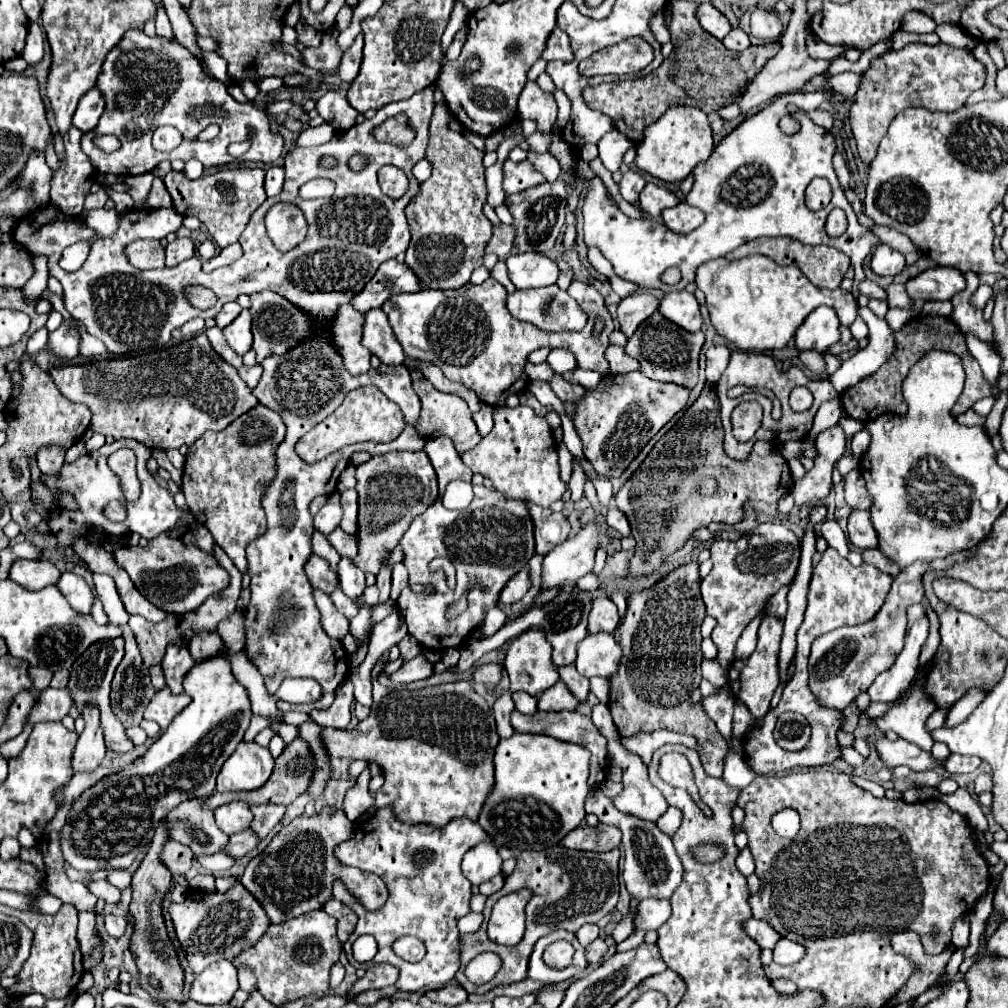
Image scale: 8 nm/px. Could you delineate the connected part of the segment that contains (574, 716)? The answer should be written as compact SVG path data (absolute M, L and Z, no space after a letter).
M512 711L512 727L518 733L544 733L544 735L552 735L554 739L560 741L568 741L568 743L578 743L582 747L586 747L592 753L592 765L590 765L590 781L588 785L592 789L598 789L604 781L606 781L606 769L608 769L608 749L604 743L604 737L600 735L600 731L596 731L596 725L592 723L592 719L588 715L582 715L580 711L554 711L554 713L544 713L538 711L534 715L522 715L520 711Z

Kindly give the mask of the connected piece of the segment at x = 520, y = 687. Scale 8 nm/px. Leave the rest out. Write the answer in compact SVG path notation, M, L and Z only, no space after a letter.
M528 629L512 641L512 645L508 647L508 653L506 653L504 667L510 677L510 689L508 689L510 693L526 691L536 697L538 693L550 689L558 681L558 669L552 663L552 647L550 647L544 631L540 631L540 629Z

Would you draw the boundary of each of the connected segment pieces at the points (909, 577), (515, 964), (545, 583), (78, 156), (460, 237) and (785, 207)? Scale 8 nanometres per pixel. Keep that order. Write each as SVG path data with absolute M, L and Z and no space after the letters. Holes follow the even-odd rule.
M970 547L968 551L952 553L946 559L932 559L924 563L914 563L900 571L898 577L894 577L892 589L886 597L884 607L880 613L862 625L854 627L840 627L826 635L820 635L812 643L812 653L808 659L808 687L816 695L816 701L824 707L832 707L842 711L848 707L858 693L866 691L872 681L892 667L896 655L904 647L904 635L906 635L906 607L912 603L924 601L924 587L922 587L922 575L928 571L944 571L956 563L966 563L976 555L976 547Z
M562 845L550 847L546 851L522 851L516 857L516 869L510 877L506 877L504 887L490 895L486 901L486 909L483 910L484 920L480 926L480 931L474 935L464 935L464 947L462 947L462 965L460 971L456 973L456 981L468 991L468 993L488 993L490 989L498 985L510 985L510 983L520 983L528 977L528 959L534 949L534 943L556 929L566 929L570 933L576 933L584 923L596 923L602 919L606 913L612 913L616 903L618 903L618 849L612 849L608 853L588 853L588 851L574 851L566 849ZM576 865L576 871L574 867ZM512 885L524 885L532 889L534 897L526 905L526 935L524 939L514 945L514 947L504 947L498 943L492 943L488 939L487 926L490 919L494 903L504 897L506 893L512 893ZM496 951L502 957L502 969L494 977L494 981L486 985L472 985L466 975L464 967L476 957L476 955Z
M590 521L574 537L556 545L544 557L542 589L574 587L580 577L592 571L594 557L600 547L600 523Z
M70 125L68 135L64 135L66 161L60 163L58 171L54 171L50 191L50 197L60 205L60 211L72 217L80 217L84 199L96 179L96 169L80 149L80 137L82 131Z
M444 103L434 107L432 123L430 123L430 143L426 151L426 159L432 163L432 177L420 185L420 193L406 207L406 217L410 223L412 241L406 249L406 263L414 269L420 283L430 289L460 289L468 283L470 273L482 265L484 247L492 237L492 223L482 213L486 205L486 181L484 181L484 153L466 141L462 133L450 131L448 121L452 119L448 107Z
M778 97L766 109L758 111L754 117L746 119L744 123L740 123L728 137L724 137L720 141L720 145L714 149L710 159L700 163L692 171L696 183L694 183L692 191L686 195L686 203L698 207L706 215L706 221L696 231L686 233L686 235L676 235L657 219L646 217L636 221L636 219L626 217L618 207L614 207L608 201L606 187L604 187L602 179L596 177L596 179L592 179L592 185L588 189L588 195L586 195L584 207L582 207L582 213L584 213L584 241L586 241L586 245L596 245L602 251L602 255L614 265L614 271L616 271L618 277L622 277L626 281L632 281L632 283L638 283L640 287L646 287L646 289L662 289L664 293L682 291L690 281L694 281L694 273L704 261L724 257L726 253L730 253L732 249L740 247L742 243L748 243L748 241L752 241L756 237L764 237L764 235L768 235L768 237L780 237L780 235L782 237L792 237L792 239L798 239L798 241L802 241L806 245L832 245L838 251L846 253L852 259L854 267L862 267L864 257L868 253L872 253L874 247L880 241L868 229L864 229L858 223L856 213L852 211L850 203L844 197L844 191L842 191L842 187L838 183L838 177L834 173L834 167L832 167L832 155L834 155L834 145L836 145L834 137L832 137L830 131L826 131L822 127L816 127L812 123L812 119L804 111L796 111L794 113L794 117L802 123L802 129L796 135L784 135L780 131L780 127L778 127L778 121L786 115L786 103L788 103L788 97ZM814 177L828 179L828 183L832 187L832 201L828 203L828 207L824 207L818 213L810 211L804 205L804 191L806 191L808 183ZM834 207L844 209L844 213L848 217L848 223L850 223L846 233L840 235L838 239L830 239L828 233L824 231L826 217ZM668 267L678 267L682 271L680 283L666 285L666 283L660 281L660 275Z

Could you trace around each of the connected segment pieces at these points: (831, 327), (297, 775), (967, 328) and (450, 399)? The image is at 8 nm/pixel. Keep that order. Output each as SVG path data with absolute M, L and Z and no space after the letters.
M826 305L816 307L808 315L808 319L804 319L804 323L798 327L794 335L794 345L798 351L814 349L818 353L824 353L838 341L840 341L840 331L838 331L836 311Z
M294 739L290 745L284 747L282 755L276 759L276 765L274 765L274 773L272 773L272 779L268 779L268 783L256 791L240 791L240 793L214 793L212 797L206 799L206 807L208 809L216 809L220 805L226 805L226 803L232 803L232 801L244 801L248 805L260 805L260 803L280 803L280 805L290 805L300 793L304 793L310 783L312 783L312 777L314 777L314 771L316 771L316 763L314 763L314 755L308 747L308 743L304 739Z
M966 271L964 273L966 279L966 287L964 291L960 291L958 295L954 295L950 301L954 305L954 315L952 321L964 331L964 333L974 333L978 339L982 341L994 341L992 339L992 325L990 321L984 319L982 309L976 309L974 305L970 305L970 297L974 295L974 291L978 289L978 275L974 271Z
M428 379L416 381L414 391L418 393L420 403L422 403L420 419L416 421L416 429L420 431L420 435L422 435L424 439L446 435L446 437L450 437L450 439L454 441L454 447L456 447L458 453L464 453L464 451L468 451L468 449L472 449L472 447L476 447L476 445L480 443L482 435L478 433L474 421L472 421L472 411L468 409L468 405L466 405L460 397L438 391Z

